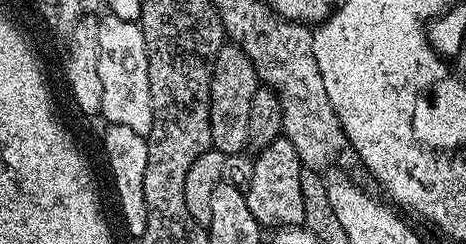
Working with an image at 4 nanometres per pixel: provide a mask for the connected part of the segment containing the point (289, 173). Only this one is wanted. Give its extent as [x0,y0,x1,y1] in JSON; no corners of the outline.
[245,136,305,228]

